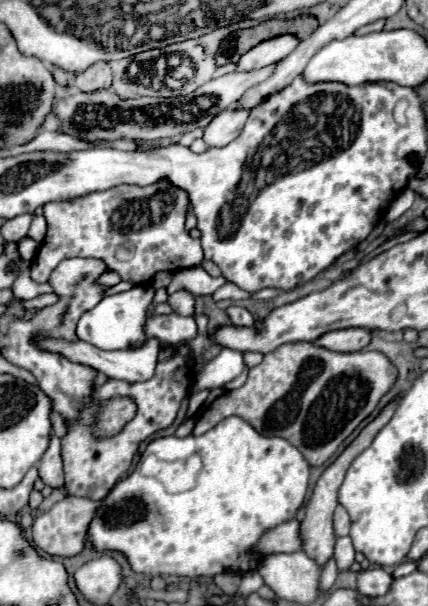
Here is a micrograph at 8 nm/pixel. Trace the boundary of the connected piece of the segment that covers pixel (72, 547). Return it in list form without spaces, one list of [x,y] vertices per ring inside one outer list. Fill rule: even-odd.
[[[66,496],[64,500],[56,502],[48,512],[38,514],[34,518],[34,526],[32,526],[34,544],[52,556],[76,556],[76,554],[80,554],[88,542],[88,526],[90,526],[90,522],[92,522],[92,518],[100,506],[102,506],[102,502],[94,502],[90,498]]]

